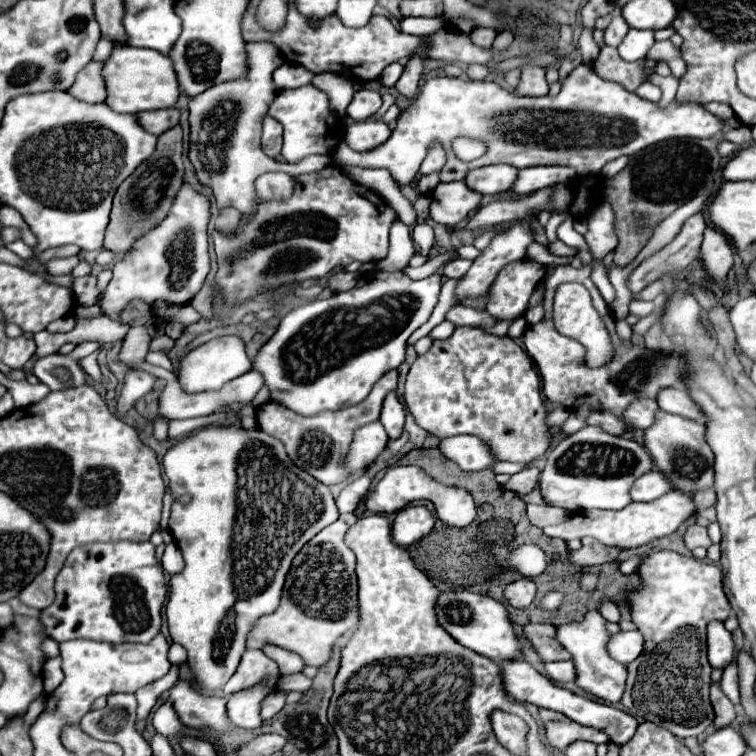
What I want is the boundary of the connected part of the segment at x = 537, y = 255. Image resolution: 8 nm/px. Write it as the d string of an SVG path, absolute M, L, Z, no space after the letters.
M533 241L533 243L527 247L527 253L525 253L525 257L533 259L533 261L537 261L537 263L543 263L543 265L549 265L549 263L557 263L559 266L567 265L570 263L569 257L558 257L551 255L551 253L549 253L549 249L547 249L545 245L537 243L537 241Z

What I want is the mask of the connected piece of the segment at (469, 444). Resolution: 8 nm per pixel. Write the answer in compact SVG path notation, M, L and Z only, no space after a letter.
M455 435L439 441L437 447L443 457L457 463L463 471L481 471L487 469L495 459L489 455L489 449L481 439L475 439L471 435Z

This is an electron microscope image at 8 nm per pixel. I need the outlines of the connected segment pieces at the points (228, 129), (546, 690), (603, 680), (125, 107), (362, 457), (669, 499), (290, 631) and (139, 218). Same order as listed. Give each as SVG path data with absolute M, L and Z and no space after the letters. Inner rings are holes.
M247 43L249 73L233 83L221 83L203 91L189 101L189 125L191 125L191 145L189 159L197 171L203 185L213 189L217 207L235 207L243 215L249 215L257 205L255 179L267 171L281 171L291 177L301 173L313 173L331 163L331 157L305 157L299 163L285 165L283 161L271 159L261 151L261 119L267 115L269 103L277 93L271 73L285 61L281 51L273 43Z
M507 659L501 663L501 679L503 679L503 687L507 691L507 695L515 701L521 701L521 703L533 703L537 707L543 707L543 709L553 709L553 711L561 711L563 715L567 715L569 719L585 725L585 727L595 727L603 733L607 733L609 741L623 747L627 741L631 741L631 737L635 735L635 729L637 729L637 721L627 715L625 711L617 709L617 707L611 707L611 705L605 705L605 703L599 703L599 701L591 701L587 697L581 697L581 695L575 695L563 687L557 687L555 683L551 683L545 675L537 673L529 663L525 663L523 659Z
M589 611L581 621L557 625L557 641L571 653L571 661L577 671L575 683L581 689L585 689L587 693L591 693L607 703L617 703L625 689L627 671L625 671L623 663L617 663L615 659L611 659L607 655L605 643L609 639L609 633L605 631L603 623L605 623L605 619L599 615L599 611Z
M131 45L115 47L109 59L103 63L101 75L107 89L105 103L119 113L141 113L151 109L173 107L179 97L177 75L173 71L171 59L153 49L139 49Z
M379 421L359 427L355 431L355 437L347 455L347 467L351 471L351 479L363 473L369 467L369 463L373 463L385 447L387 447L387 435Z
M677 489L669 491L667 495L649 501L649 503L629 503L627 507L619 511L577 511L573 513L567 521L559 525L545 527L543 533L547 537L559 537L559 539L583 539L583 537L593 537L607 547L617 547L621 551L637 549L653 539L671 535L685 519L689 519L695 513L693 499Z
M353 513L339 515L335 523L319 531L309 543L303 545L303 549L295 555L291 569L287 573L283 593L281 593L281 603L275 613L263 615L257 625L247 635L247 649L263 649L267 645L277 645L281 649L297 653L305 665L321 667L327 663L331 655L331 647L337 641L339 635L343 635L347 629L353 629L357 625L357 577L355 577L355 555L353 551L343 543L345 531L357 521Z
M175 125L167 129L163 135L159 135L155 153L143 161L117 189L113 199L113 211L111 221L105 235L105 249L111 249L113 253L125 253L139 237L141 233L149 231L155 223L159 223L173 203L173 195L181 187L183 181L183 141L181 141L181 127Z

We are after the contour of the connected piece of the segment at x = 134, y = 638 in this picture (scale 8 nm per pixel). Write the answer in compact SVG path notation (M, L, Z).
M89 543L69 553L55 581L57 599L41 611L41 623L57 643L93 639L109 643L149 643L161 631L161 605L167 595L165 575L155 559L155 547L145 543Z

